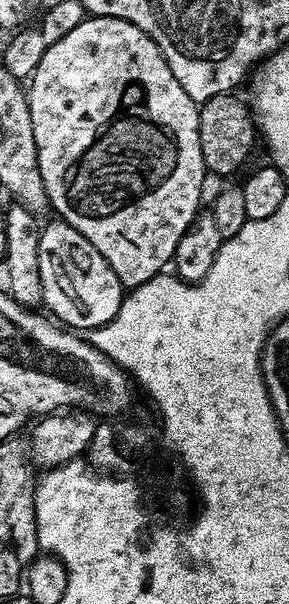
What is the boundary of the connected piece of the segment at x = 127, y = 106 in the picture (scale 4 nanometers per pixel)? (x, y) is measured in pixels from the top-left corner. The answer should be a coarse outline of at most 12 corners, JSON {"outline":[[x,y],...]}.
{"outline":[[86,16],[27,95],[49,205],[132,288],[201,206],[199,106]]}

